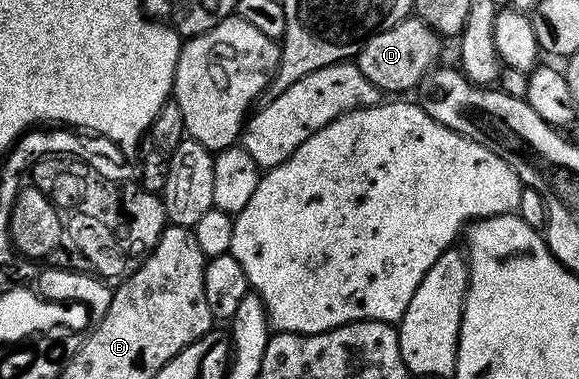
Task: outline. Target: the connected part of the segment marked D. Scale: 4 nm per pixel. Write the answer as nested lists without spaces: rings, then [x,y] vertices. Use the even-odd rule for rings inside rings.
[[[402,17],[391,29],[375,33],[361,46],[355,56],[359,72],[367,77],[371,85],[382,93],[388,91],[409,91],[420,84],[424,75],[438,66],[441,55],[442,36],[416,17]]]

